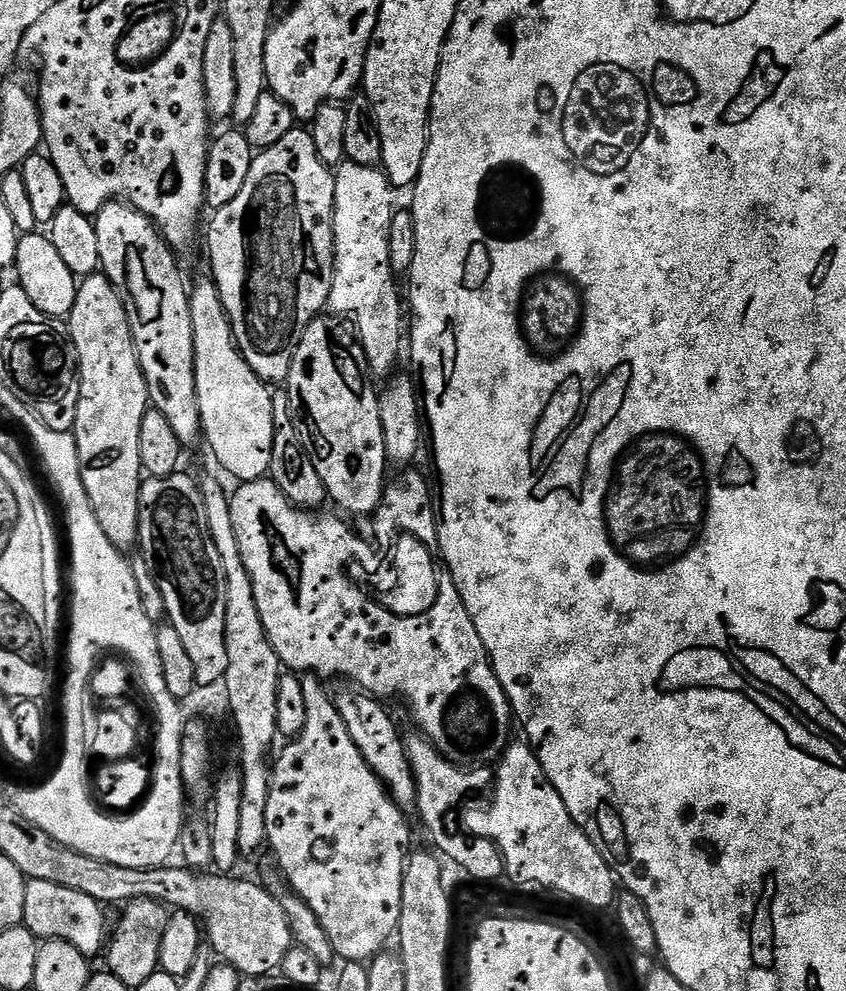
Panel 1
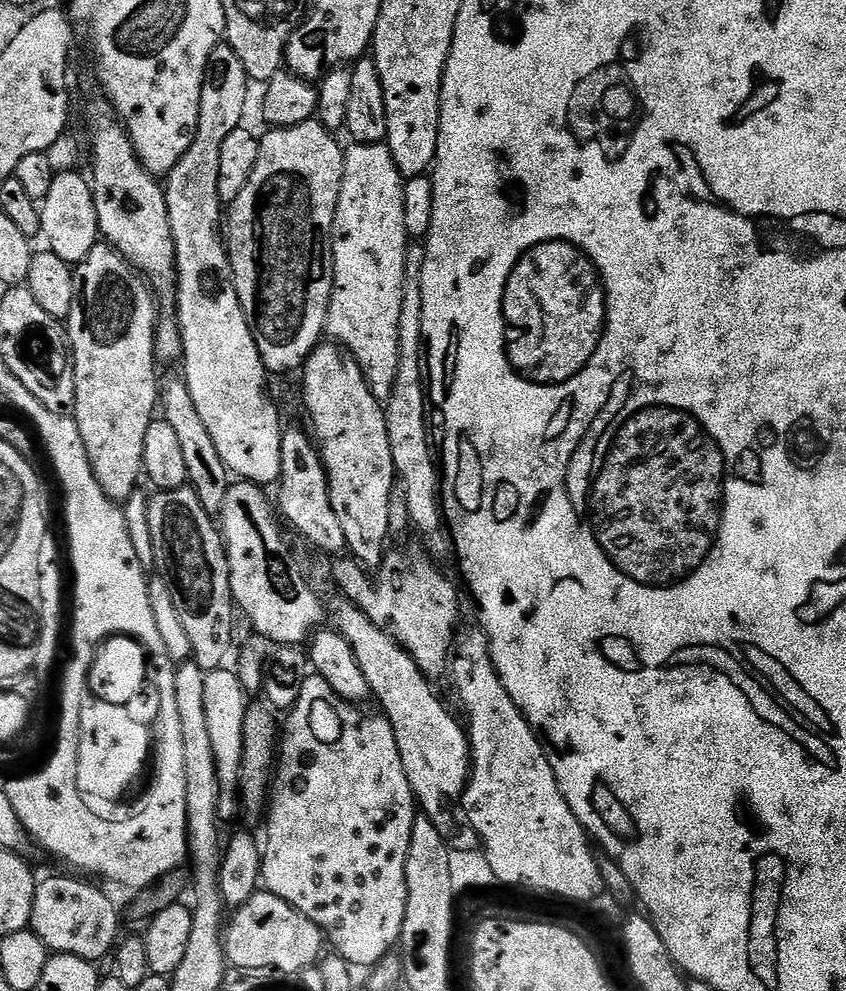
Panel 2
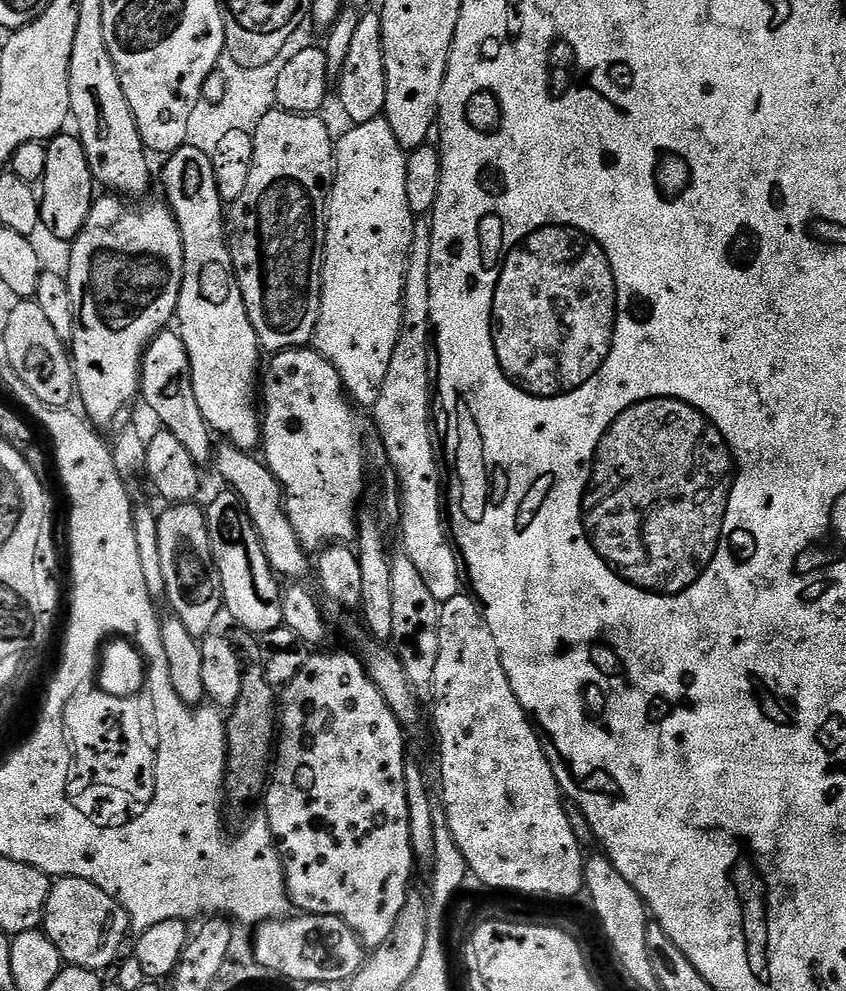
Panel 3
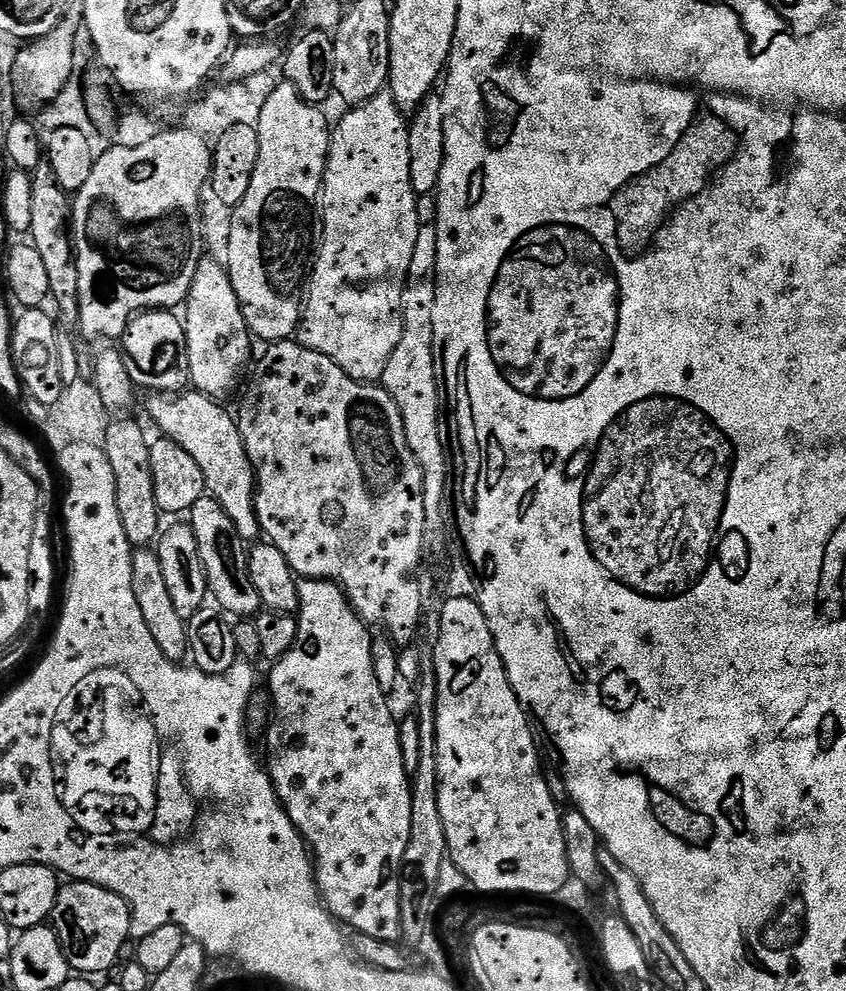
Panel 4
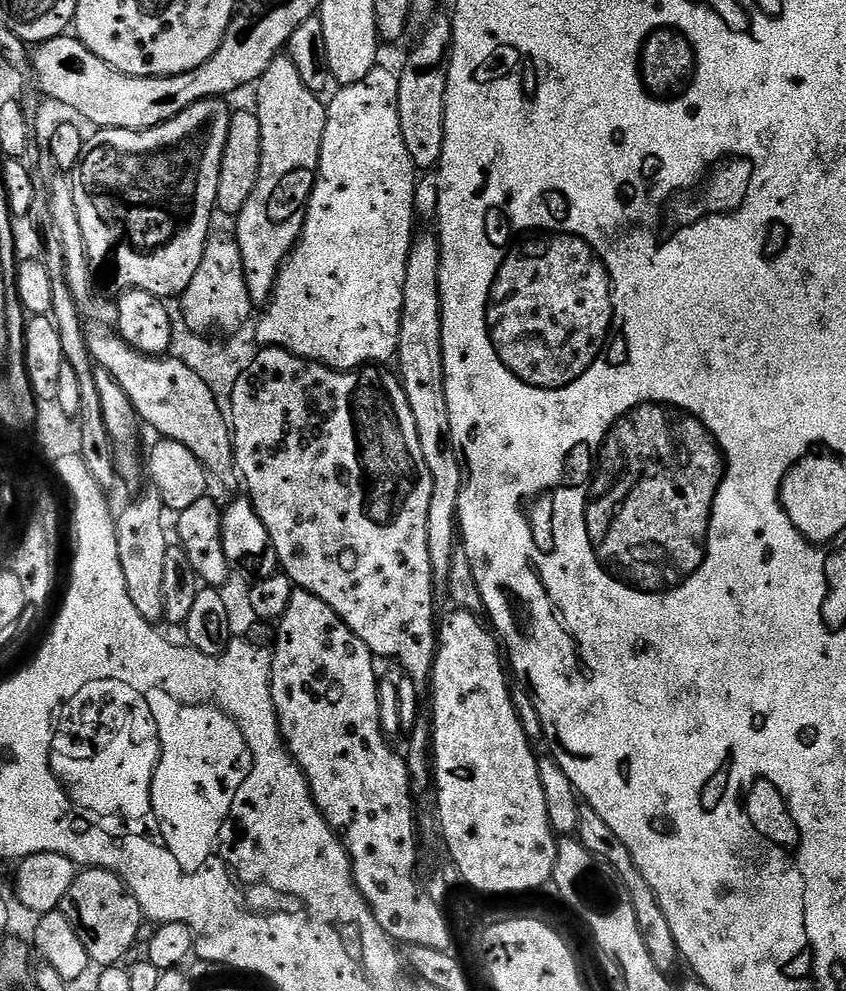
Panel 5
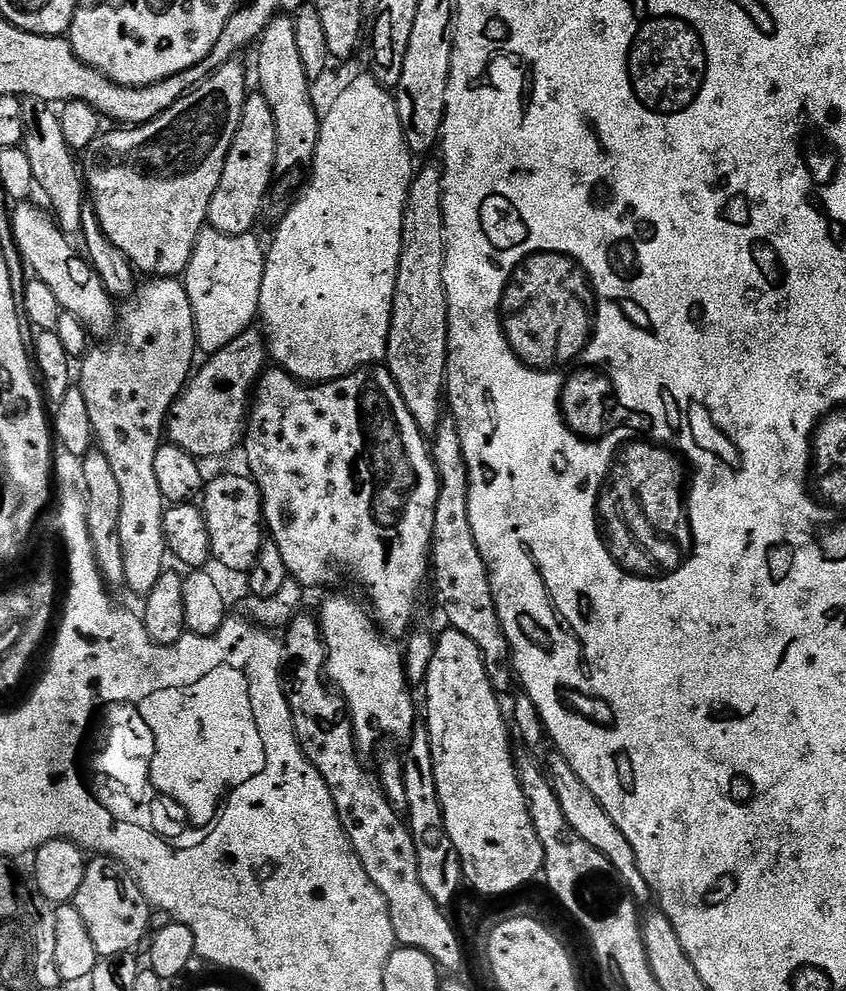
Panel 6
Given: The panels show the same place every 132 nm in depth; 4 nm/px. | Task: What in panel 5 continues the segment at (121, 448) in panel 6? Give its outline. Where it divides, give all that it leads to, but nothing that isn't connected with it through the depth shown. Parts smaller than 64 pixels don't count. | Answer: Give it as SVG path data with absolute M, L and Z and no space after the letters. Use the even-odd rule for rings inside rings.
M147 490L133 499L119 513L116 522L118 558L122 562L122 574L126 574L126 590L130 590L130 602L153 626L164 620L164 591L162 578L166 578L166 554L170 547L168 532L164 529L166 509L162 498L154 490Z

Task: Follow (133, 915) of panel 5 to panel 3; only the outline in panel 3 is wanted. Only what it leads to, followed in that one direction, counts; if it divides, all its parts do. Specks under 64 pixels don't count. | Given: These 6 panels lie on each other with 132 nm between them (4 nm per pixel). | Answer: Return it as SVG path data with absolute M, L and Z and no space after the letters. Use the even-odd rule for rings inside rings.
M65 876L52 885L44 907L42 931L54 942L65 965L101 970L117 963L116 955L124 944L124 935L129 935L130 925L120 901L82 878Z

